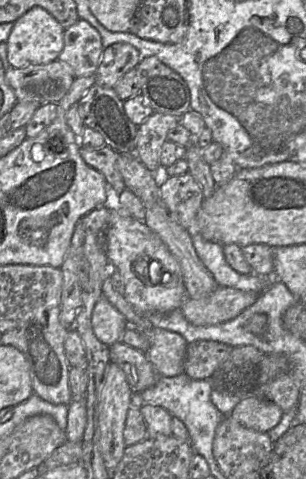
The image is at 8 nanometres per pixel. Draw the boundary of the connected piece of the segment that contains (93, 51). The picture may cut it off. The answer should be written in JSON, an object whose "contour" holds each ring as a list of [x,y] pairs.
{"contour":[[[79,19],[64,31],[64,46],[58,60],[67,63],[75,77],[95,75],[104,47],[99,32]]]}

